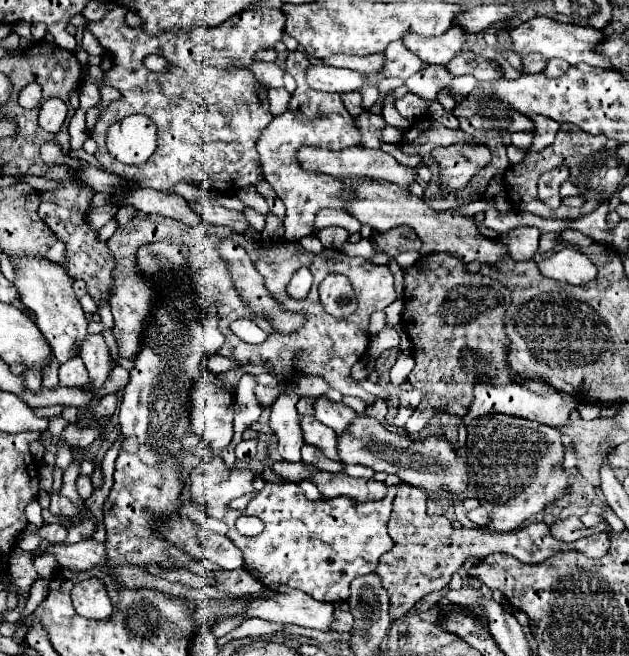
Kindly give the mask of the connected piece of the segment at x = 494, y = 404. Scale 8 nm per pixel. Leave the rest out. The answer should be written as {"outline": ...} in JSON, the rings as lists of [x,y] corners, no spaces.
{"outline":[[[515,383],[505,385],[505,387],[477,385],[475,401],[471,403],[471,409],[469,409],[465,419],[469,421],[469,419],[479,417],[483,413],[501,411],[501,413],[507,413],[507,415],[517,415],[517,417],[523,417],[523,419],[533,419],[537,423],[545,423],[549,427],[557,427],[557,425],[565,425],[565,419],[571,413],[571,405],[573,405],[573,399],[567,397],[567,395],[555,393],[555,395],[549,395],[549,397],[539,397],[539,395],[533,395],[533,393],[525,391],[521,385],[515,385]]]}

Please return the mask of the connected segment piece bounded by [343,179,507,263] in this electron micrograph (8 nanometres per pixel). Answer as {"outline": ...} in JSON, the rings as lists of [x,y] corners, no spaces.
{"outline":[[[343,179],[343,181],[351,185],[355,191],[355,201],[349,205],[351,215],[355,215],[361,223],[371,225],[379,233],[385,233],[397,225],[413,227],[419,239],[423,241],[421,255],[447,251],[457,255],[463,263],[471,263],[475,259],[479,263],[495,263],[507,255],[507,247],[503,243],[483,237],[477,231],[471,217],[461,217],[451,211],[433,211],[423,199],[411,195],[405,189],[399,189],[397,185],[389,185],[385,181],[353,181],[353,179]]]}

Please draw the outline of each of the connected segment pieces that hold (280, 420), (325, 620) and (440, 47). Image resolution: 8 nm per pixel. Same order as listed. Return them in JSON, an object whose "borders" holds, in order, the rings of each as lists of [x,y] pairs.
{"borders":[[[[294,392],[280,394],[271,405],[269,427],[277,435],[277,447],[285,461],[301,461],[303,437],[299,429],[299,413],[295,409],[295,403],[299,399]]],[[[303,591],[273,593],[269,599],[251,599],[251,611],[247,617],[261,617],[277,623],[293,623],[301,627],[311,627],[319,631],[333,631],[335,605],[317,601]]],[[[455,25],[441,37],[419,37],[409,33],[403,37],[407,49],[411,49],[425,65],[447,65],[467,43],[469,33]]]]}

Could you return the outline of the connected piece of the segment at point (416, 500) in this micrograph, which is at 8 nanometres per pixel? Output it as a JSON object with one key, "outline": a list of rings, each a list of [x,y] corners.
{"outline":[[[401,483],[393,501],[393,513],[387,527],[395,547],[381,557],[379,567],[375,569],[375,573],[381,575],[383,587],[389,591],[391,619],[403,617],[423,595],[443,589],[451,581],[451,575],[465,561],[475,557],[483,559],[491,553],[507,553],[523,563],[539,563],[553,557],[561,549],[577,549],[593,559],[603,557],[609,549],[609,537],[605,533],[577,539],[575,543],[563,543],[551,537],[547,523],[529,523],[509,533],[493,533],[477,525],[463,525],[459,529],[445,515],[427,515],[425,503],[427,495],[421,489],[409,487],[405,483]]]}

